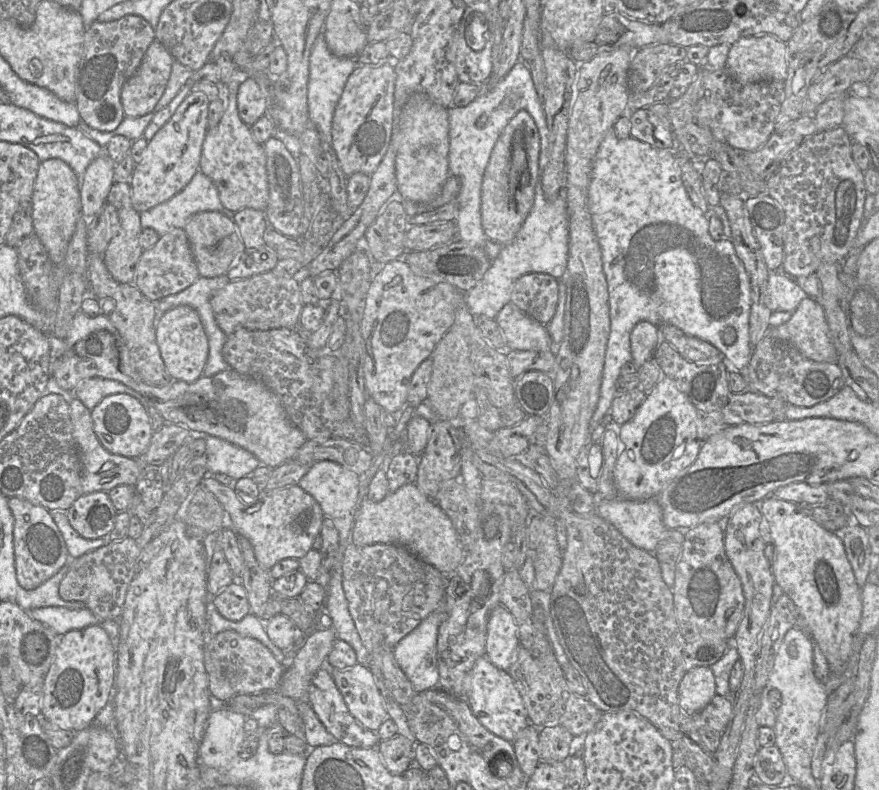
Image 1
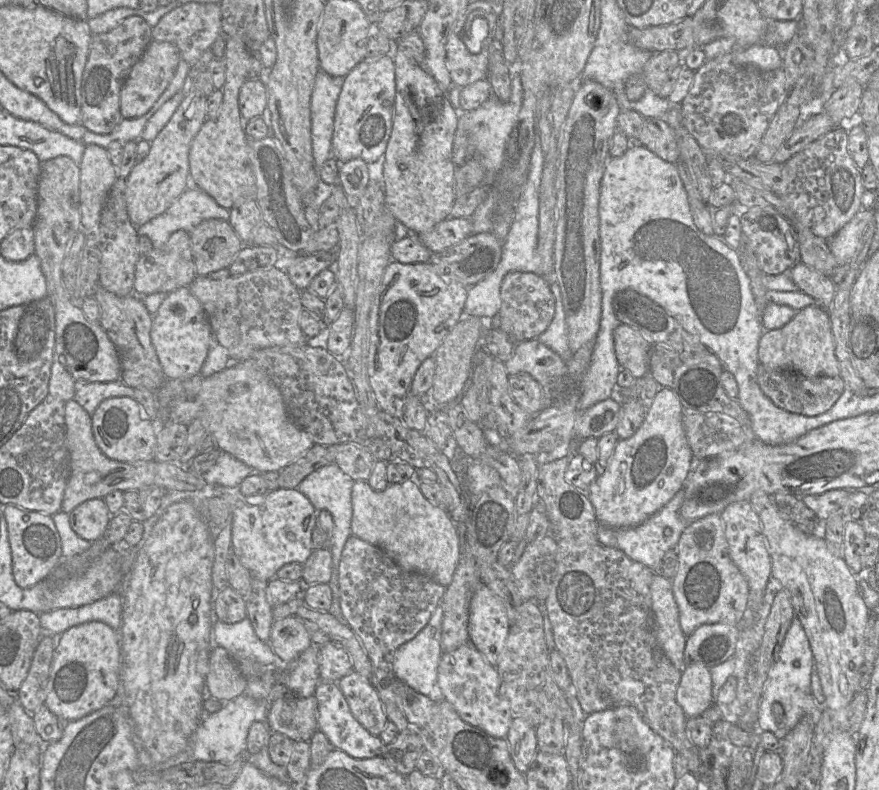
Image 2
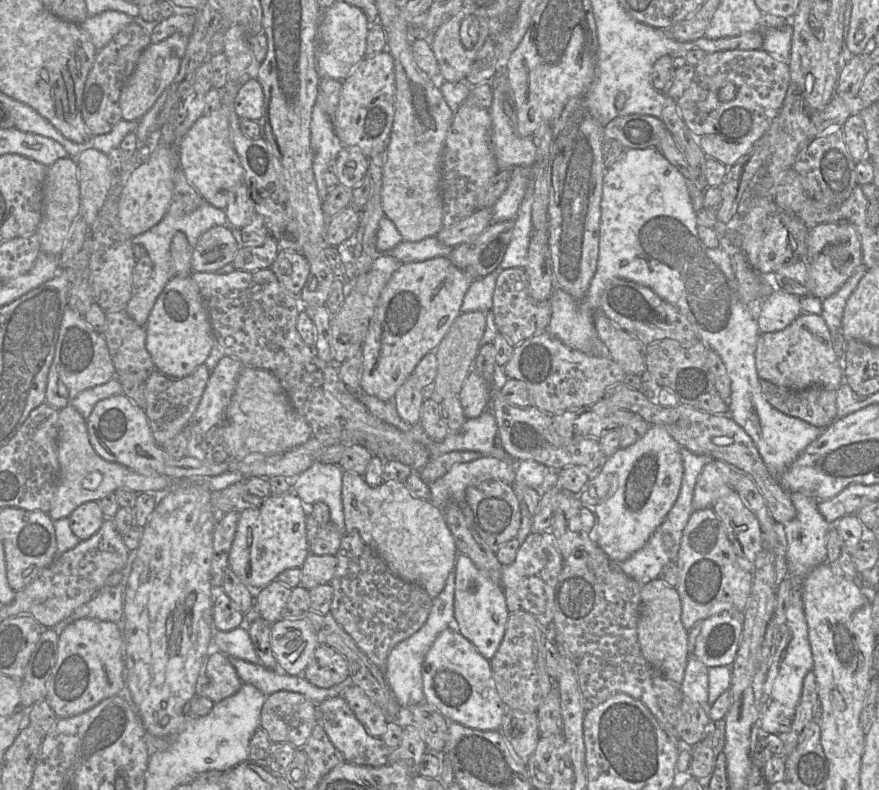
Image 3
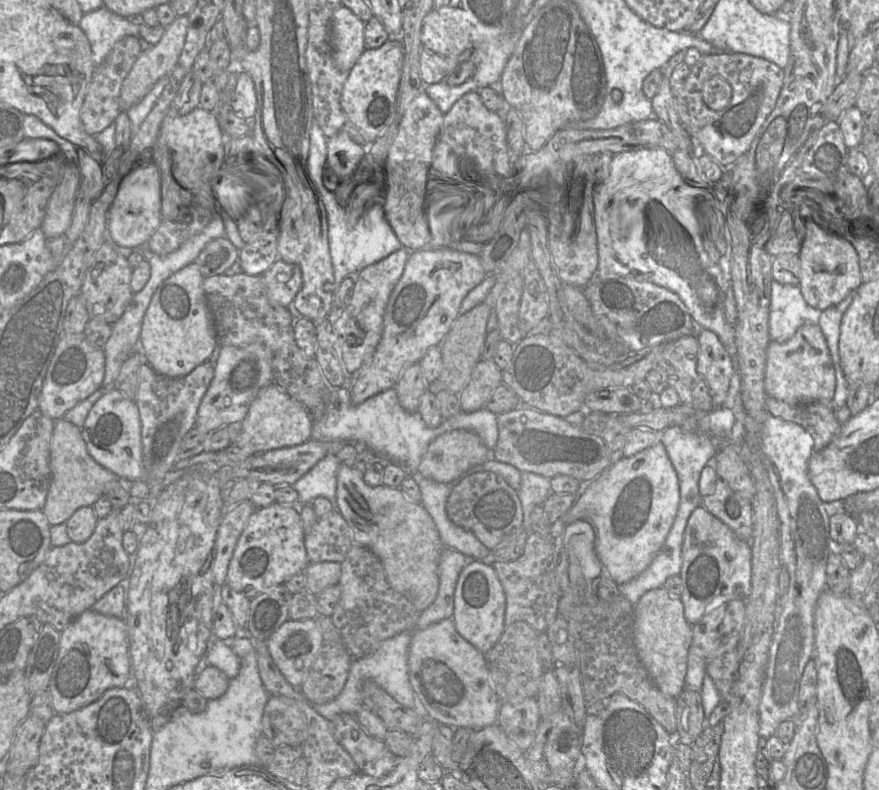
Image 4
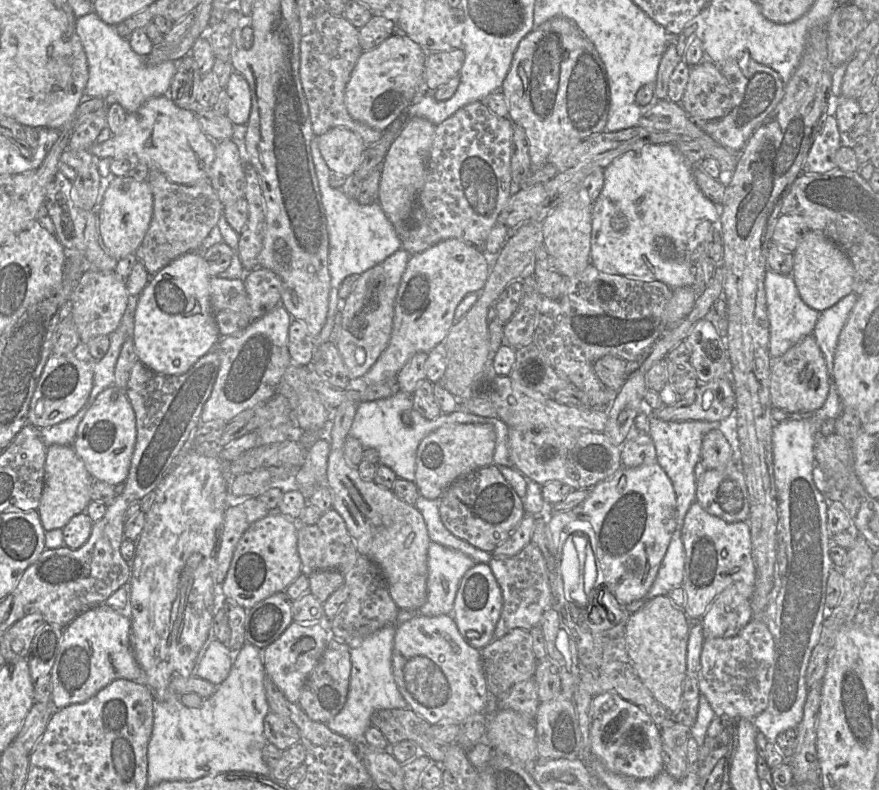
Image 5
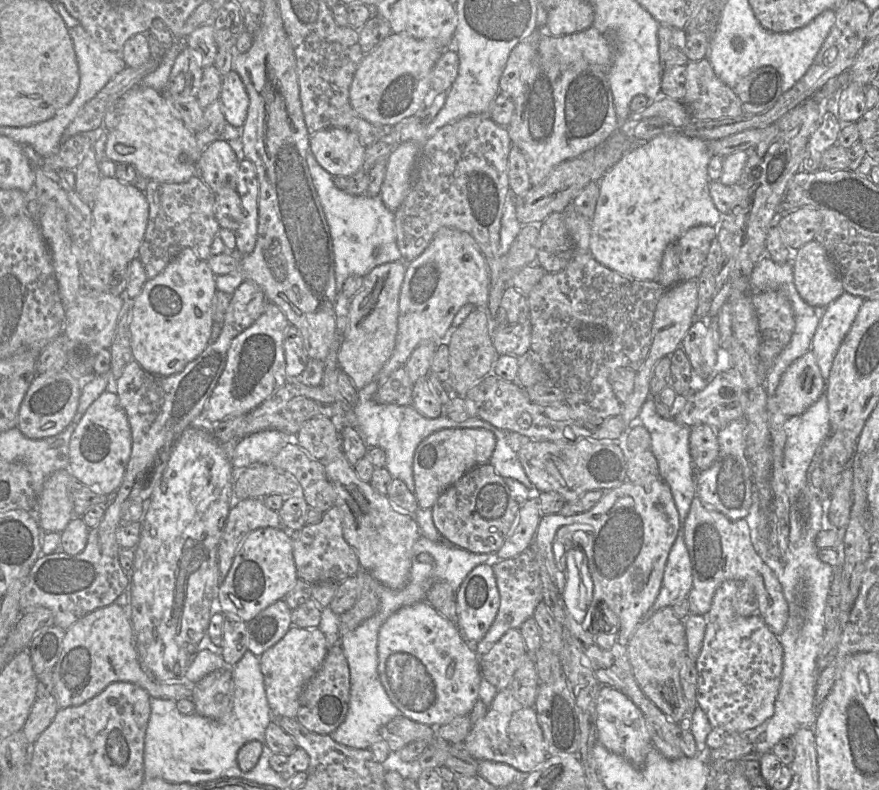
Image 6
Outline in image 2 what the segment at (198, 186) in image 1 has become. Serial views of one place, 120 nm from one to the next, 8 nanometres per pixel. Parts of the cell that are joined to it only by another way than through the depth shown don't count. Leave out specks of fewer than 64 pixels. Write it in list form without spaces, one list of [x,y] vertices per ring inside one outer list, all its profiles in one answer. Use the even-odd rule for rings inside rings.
[[[187,188],[162,214],[137,227],[138,236],[147,236],[155,249],[162,249],[177,230],[191,233],[208,219],[229,221],[230,211],[217,204],[205,191]]]

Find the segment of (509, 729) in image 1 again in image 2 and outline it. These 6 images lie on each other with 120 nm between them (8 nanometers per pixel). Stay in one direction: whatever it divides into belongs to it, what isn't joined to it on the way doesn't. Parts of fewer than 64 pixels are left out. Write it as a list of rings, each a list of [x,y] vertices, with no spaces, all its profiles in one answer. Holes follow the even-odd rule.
[[[471,643],[442,654],[438,666],[437,694],[452,704],[466,723],[482,729],[495,738],[506,738],[514,718],[510,702],[501,692],[496,667],[489,664]]]

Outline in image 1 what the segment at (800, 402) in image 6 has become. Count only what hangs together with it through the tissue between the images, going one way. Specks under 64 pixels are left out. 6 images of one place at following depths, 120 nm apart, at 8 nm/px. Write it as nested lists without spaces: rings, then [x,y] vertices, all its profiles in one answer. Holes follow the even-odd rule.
[[[813,298],[803,299],[789,320],[777,327],[771,327],[768,334],[790,342],[810,360],[837,363],[838,353],[824,309]]]

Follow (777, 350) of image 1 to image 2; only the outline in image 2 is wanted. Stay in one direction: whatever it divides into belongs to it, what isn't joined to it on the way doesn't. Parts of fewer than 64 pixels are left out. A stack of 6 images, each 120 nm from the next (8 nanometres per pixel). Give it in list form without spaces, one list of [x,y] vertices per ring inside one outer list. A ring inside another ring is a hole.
[[[758,364],[757,382],[762,392],[779,408],[805,416],[817,416],[828,411],[845,389],[841,376],[805,377],[787,370],[775,370]]]

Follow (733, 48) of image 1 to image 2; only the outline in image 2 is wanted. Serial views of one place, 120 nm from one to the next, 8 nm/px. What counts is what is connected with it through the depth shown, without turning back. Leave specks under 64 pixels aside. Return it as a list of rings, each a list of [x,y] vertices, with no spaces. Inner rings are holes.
[[[756,43],[746,48],[736,48],[733,52],[733,62],[736,65],[756,67],[763,71],[783,68],[780,47]]]

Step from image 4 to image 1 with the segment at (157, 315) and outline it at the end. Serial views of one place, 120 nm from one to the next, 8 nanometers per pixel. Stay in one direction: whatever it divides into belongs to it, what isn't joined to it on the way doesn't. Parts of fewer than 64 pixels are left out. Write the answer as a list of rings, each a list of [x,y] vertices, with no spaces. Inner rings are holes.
[[[180,305],[160,314],[155,336],[166,370],[174,380],[194,382],[202,376],[208,357],[208,339],[195,309]]]

